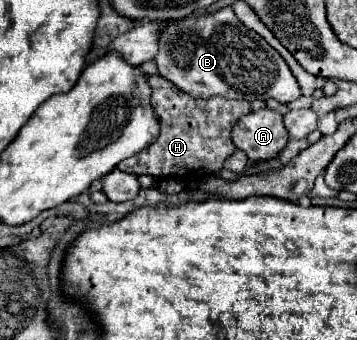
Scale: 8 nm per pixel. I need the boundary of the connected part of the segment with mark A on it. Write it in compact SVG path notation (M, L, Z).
M253 110L233 126L233 144L243 150L249 162L267 162L277 158L287 146L289 134L283 126L283 114L277 110Z

